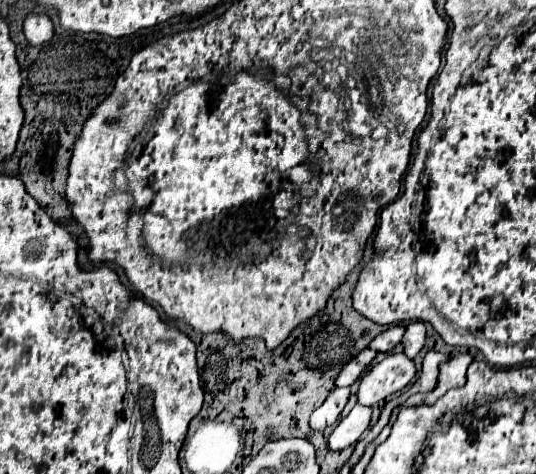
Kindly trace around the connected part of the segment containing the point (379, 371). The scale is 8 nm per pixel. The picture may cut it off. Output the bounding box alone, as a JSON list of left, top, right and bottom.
[357,353,415,405]

